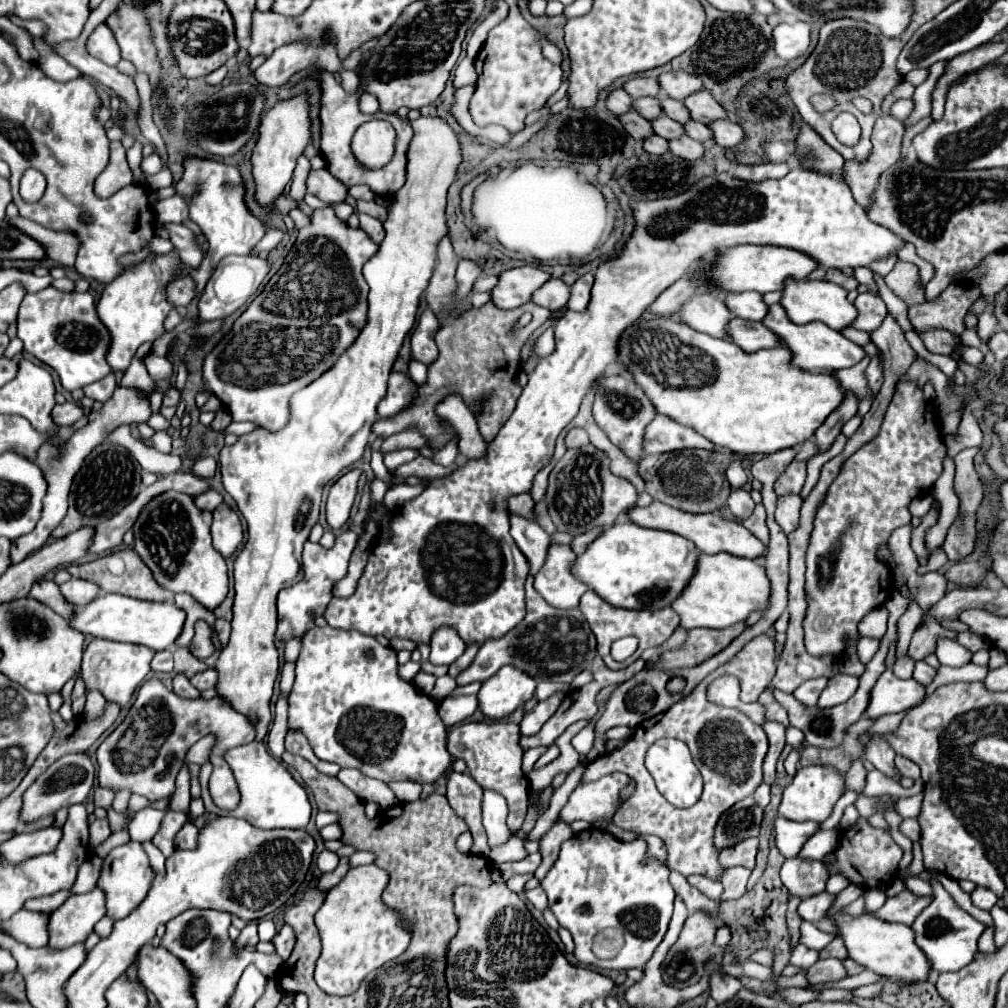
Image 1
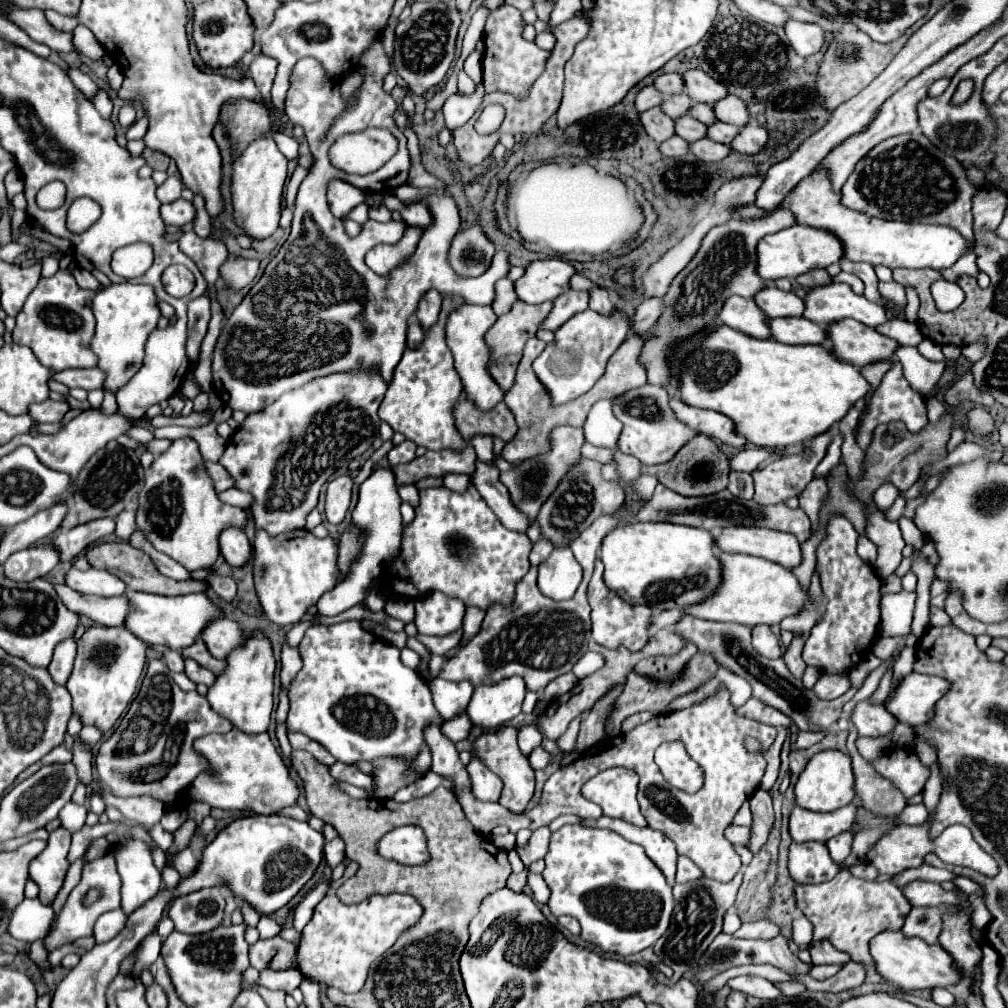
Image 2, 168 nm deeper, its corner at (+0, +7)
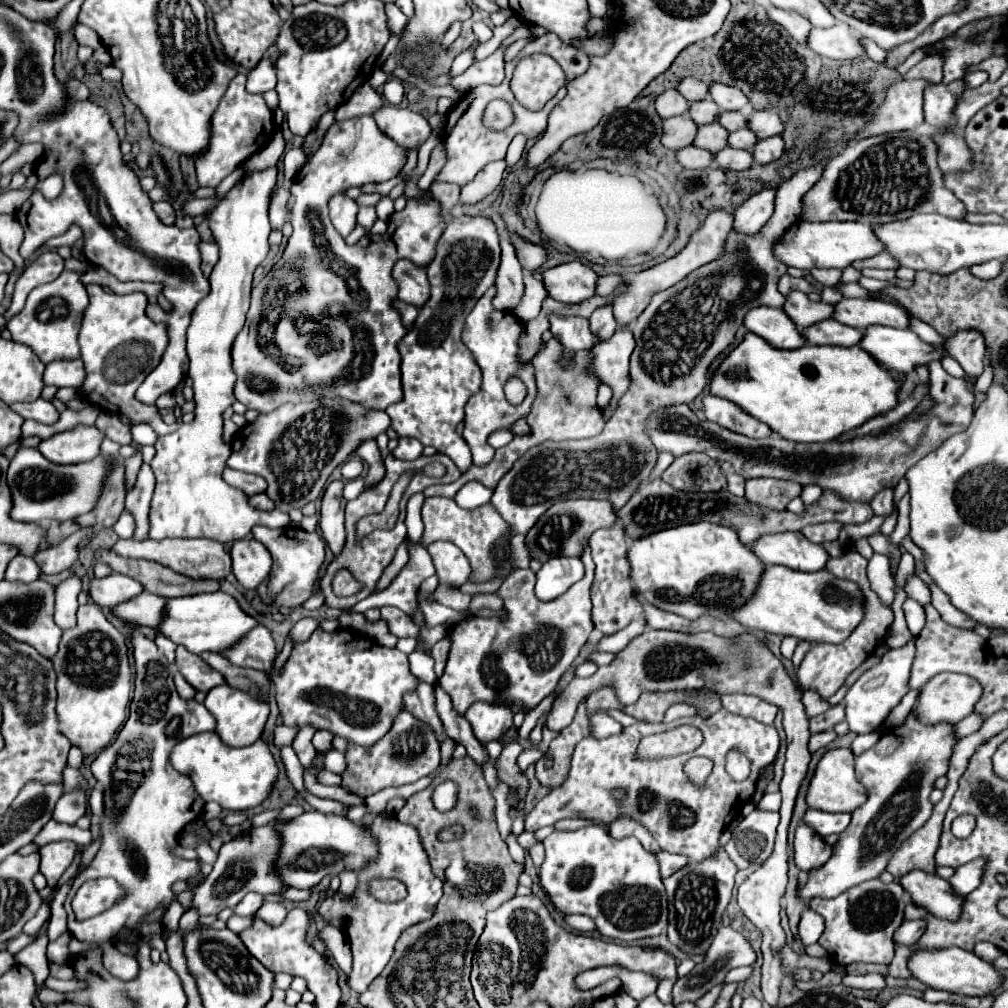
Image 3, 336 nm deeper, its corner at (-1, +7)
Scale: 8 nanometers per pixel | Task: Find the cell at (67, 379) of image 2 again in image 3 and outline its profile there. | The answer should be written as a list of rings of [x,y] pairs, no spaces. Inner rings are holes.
[[[80,358],[78,360],[54,360],[54,364],[46,364],[44,384],[56,386],[56,388],[64,388],[64,386],[80,388],[84,376],[86,374],[84,374],[84,366]]]

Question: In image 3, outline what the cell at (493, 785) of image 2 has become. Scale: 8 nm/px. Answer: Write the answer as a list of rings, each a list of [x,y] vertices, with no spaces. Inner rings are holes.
[[[434,682],[434,704],[436,704],[436,712],[438,712],[438,718],[442,720],[442,728],[444,728],[444,734],[452,740],[456,740],[458,744],[462,744],[468,752],[468,756],[472,760],[476,760],[480,766],[488,760],[486,756],[486,750],[482,748],[482,744],[476,740],[476,736],[472,734],[472,728],[470,724],[466,722],[464,716],[460,716],[452,702],[450,702],[450,696],[446,696],[446,692],[440,688],[438,682]]]

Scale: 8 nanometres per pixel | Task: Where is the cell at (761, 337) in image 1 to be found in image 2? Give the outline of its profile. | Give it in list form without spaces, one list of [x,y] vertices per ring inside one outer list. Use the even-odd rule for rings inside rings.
[[[769,318],[773,340],[783,344],[823,344],[825,330],[805,318]]]

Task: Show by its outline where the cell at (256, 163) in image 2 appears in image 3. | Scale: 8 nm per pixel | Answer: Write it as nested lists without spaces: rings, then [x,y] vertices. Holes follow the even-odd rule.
[[[276,166],[244,176],[208,214],[210,230],[220,248],[220,260],[210,274],[212,292],[196,306],[188,326],[188,376],[194,382],[194,420],[192,424],[182,424],[172,434],[160,436],[154,444],[156,456],[150,466],[156,476],[156,490],[148,512],[148,538],[152,540],[172,536],[206,536],[218,542],[234,542],[236,538],[246,538],[252,526],[262,524],[270,528],[282,528],[290,522],[288,514],[284,512],[250,508],[248,496],[222,480],[222,470],[226,468],[226,460],[232,452],[230,444],[226,444],[222,436],[222,412],[236,402],[236,376],[232,370],[230,352],[246,320],[254,270],[264,262],[270,250],[268,204],[276,186],[276,176]]]

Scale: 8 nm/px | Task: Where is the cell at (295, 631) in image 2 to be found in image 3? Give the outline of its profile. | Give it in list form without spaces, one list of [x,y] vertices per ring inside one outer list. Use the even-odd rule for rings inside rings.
[[[408,542],[408,550],[410,550],[410,560],[400,570],[400,574],[392,580],[392,584],[386,590],[358,602],[350,612],[364,613],[364,610],[376,608],[376,606],[380,608],[396,606],[406,614],[412,614],[418,608],[418,602],[416,602],[418,588],[428,576],[434,574],[434,562],[430,560],[430,554],[426,548],[418,548],[418,546],[414,548],[412,542]]]

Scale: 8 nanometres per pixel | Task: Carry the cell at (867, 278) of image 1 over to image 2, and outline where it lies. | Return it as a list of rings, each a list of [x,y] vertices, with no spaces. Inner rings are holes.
[[[879,282],[879,292],[885,298],[889,298],[891,302],[895,302],[895,308],[905,310],[907,300],[905,300],[905,288],[901,284],[897,284],[897,282]]]

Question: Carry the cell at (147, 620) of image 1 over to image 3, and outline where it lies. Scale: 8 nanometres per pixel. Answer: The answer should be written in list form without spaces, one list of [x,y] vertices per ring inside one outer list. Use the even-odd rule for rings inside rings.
[[[218,590],[212,594],[194,594],[186,598],[168,600],[166,620],[156,630],[166,634],[174,644],[182,644],[192,654],[220,654],[238,644],[238,640],[242,640],[242,636],[246,636],[246,632],[250,632],[250,628],[254,626],[258,626],[258,622],[248,616],[230,594]]]

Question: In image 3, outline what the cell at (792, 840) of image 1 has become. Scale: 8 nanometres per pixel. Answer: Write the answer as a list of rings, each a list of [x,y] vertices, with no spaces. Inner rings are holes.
[[[810,808],[804,816],[804,822],[808,826],[812,826],[820,836],[840,834],[850,824],[850,814],[832,814],[832,812],[822,812],[822,810]]]

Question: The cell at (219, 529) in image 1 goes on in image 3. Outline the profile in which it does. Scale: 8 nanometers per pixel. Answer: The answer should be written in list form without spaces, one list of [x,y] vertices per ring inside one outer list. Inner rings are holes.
[[[252,538],[236,540],[230,550],[230,556],[232,556],[232,572],[246,590],[256,590],[260,580],[270,574],[272,556],[264,544]]]

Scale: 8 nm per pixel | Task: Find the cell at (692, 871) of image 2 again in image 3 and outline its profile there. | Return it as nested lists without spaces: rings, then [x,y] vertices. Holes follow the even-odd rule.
[[[662,850],[656,852],[656,860],[660,864],[662,878],[668,878],[670,874],[676,872],[676,868],[682,868],[682,864],[686,866],[686,862],[688,862],[688,858],[680,856],[680,854],[670,854],[670,852],[662,852]]]

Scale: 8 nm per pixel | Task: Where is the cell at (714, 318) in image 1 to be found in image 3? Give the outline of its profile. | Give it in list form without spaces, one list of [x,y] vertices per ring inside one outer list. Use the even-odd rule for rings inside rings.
[[[770,306],[752,308],[746,314],[744,326],[750,332],[758,334],[760,338],[766,338],[776,348],[794,350],[794,348],[800,348],[806,344],[798,326],[792,324],[790,316],[786,316],[786,312],[782,312],[778,308],[770,308]]]

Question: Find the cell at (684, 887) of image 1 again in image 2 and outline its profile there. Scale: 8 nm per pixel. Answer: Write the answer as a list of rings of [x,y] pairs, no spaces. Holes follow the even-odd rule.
[[[601,816],[599,820],[583,820],[583,824],[595,826],[595,828],[609,828],[609,830],[621,834],[623,838],[627,838],[629,842],[635,842],[635,844],[643,846],[645,854],[665,874],[667,884],[669,886],[675,884],[677,850],[675,850],[675,844],[663,832],[657,832],[657,830],[653,830],[649,826],[637,828],[635,824],[627,824],[625,820],[617,820],[617,818],[609,818],[609,816]]]

